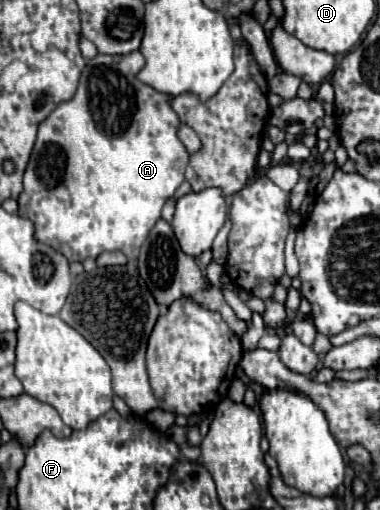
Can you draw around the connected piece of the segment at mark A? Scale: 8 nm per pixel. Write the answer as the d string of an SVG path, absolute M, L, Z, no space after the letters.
M133 51L133 55L97 55L97 57L89 59L83 73L81 73L81 81L79 81L75 97L65 101L65 103L59 103L57 109L39 127L37 143L33 147L29 165L27 165L25 175L23 175L23 193L17 199L19 217L31 219L33 225L35 225L35 239L39 243L45 243L45 245L53 247L57 253L65 255L69 263L85 261L89 257L95 259L103 251L121 251L121 253L125 253L125 257L129 261L135 261L143 241L147 239L147 235L151 233L155 223L161 219L163 205L167 203L167 199L171 199L175 189L185 181L183 173L185 173L185 167L189 163L189 153L187 153L185 145L177 139L179 117L169 107L169 99L171 99L169 95L163 95L163 93L155 91L153 87L149 87L149 85L145 85L143 81L137 79L137 73L141 69L143 69L143 55L139 51Z

